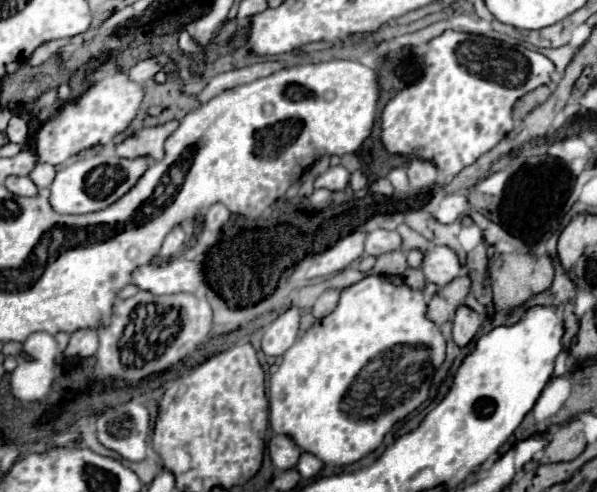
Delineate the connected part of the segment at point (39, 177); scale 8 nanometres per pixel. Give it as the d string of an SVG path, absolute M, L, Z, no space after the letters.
M36 164L34 170L30 172L30 178L38 188L50 186L54 176L56 176L56 166L52 166L52 164Z

